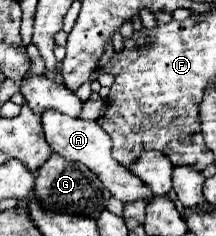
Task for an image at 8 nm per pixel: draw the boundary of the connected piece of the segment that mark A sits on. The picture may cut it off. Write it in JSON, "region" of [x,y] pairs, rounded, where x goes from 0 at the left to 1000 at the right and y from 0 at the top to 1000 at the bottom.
{"region":[[[204,475],[194,542],[204,542],[204,568],[213,568],[213,602],[231,610],[231,627],[259,653],[306,669],[315,686],[380,686],[389,703],[407,703],[472,763],[472,780],[519,814],[519,831],[537,831],[546,847],[620,856],[620,847],[657,839],[657,847],[694,856],[713,839],[685,780],[667,780],[639,746],[593,729],[583,703],[519,678],[519,593],[472,551],[472,534],[454,517],[380,508],[380,500],[315,500],[278,475],[269,483],[259,475]]]}

